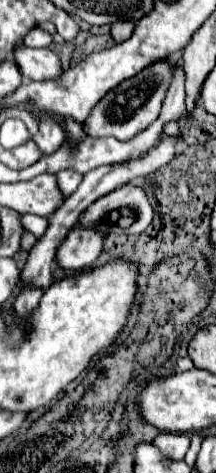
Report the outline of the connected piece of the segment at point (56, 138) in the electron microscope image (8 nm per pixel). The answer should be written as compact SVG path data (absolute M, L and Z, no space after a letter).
M42 117L40 131L36 133L34 141L36 141L42 157L48 157L48 155L56 153L62 147L64 131L60 129L60 125L54 125L54 121L50 121L48 117Z

